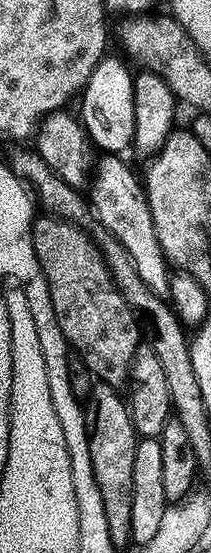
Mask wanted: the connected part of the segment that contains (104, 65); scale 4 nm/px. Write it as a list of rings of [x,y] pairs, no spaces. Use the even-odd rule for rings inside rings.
[[[106,55],[91,71],[89,81],[79,94],[81,113],[79,120],[89,133],[90,142],[105,155],[121,155],[132,146],[135,135],[135,99],[133,98],[134,74],[117,57]]]

